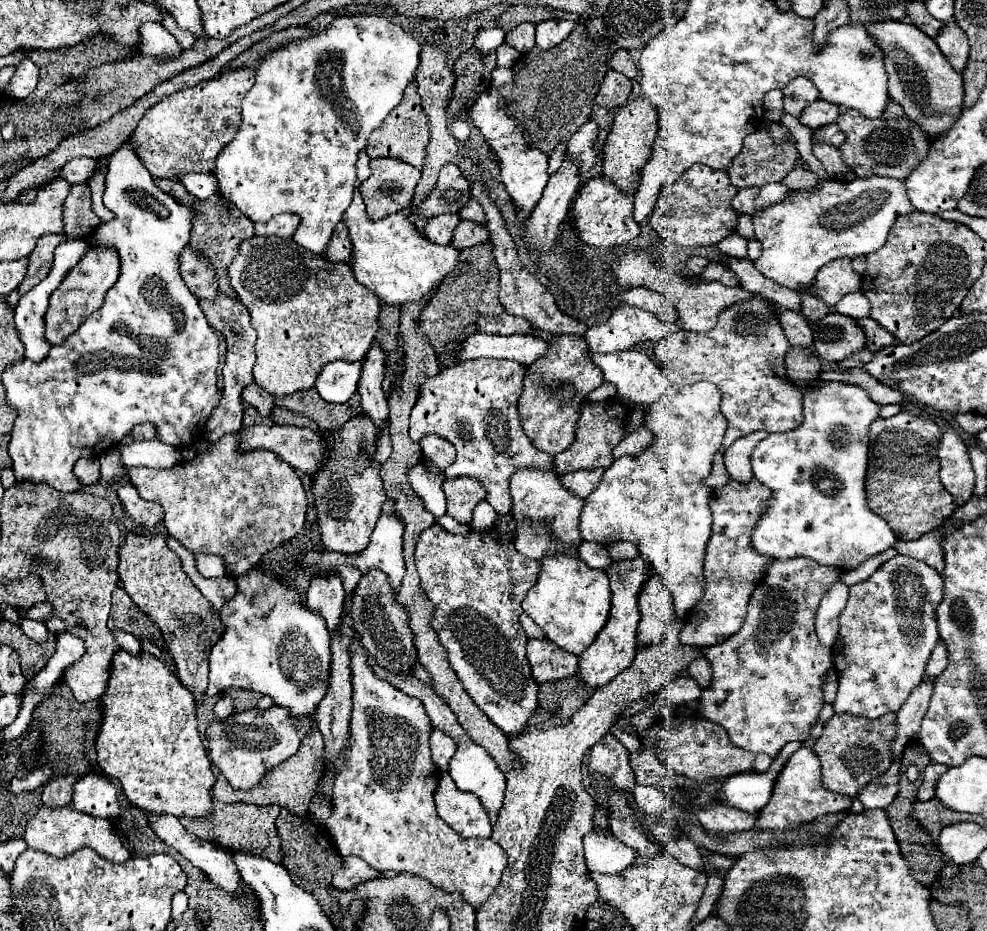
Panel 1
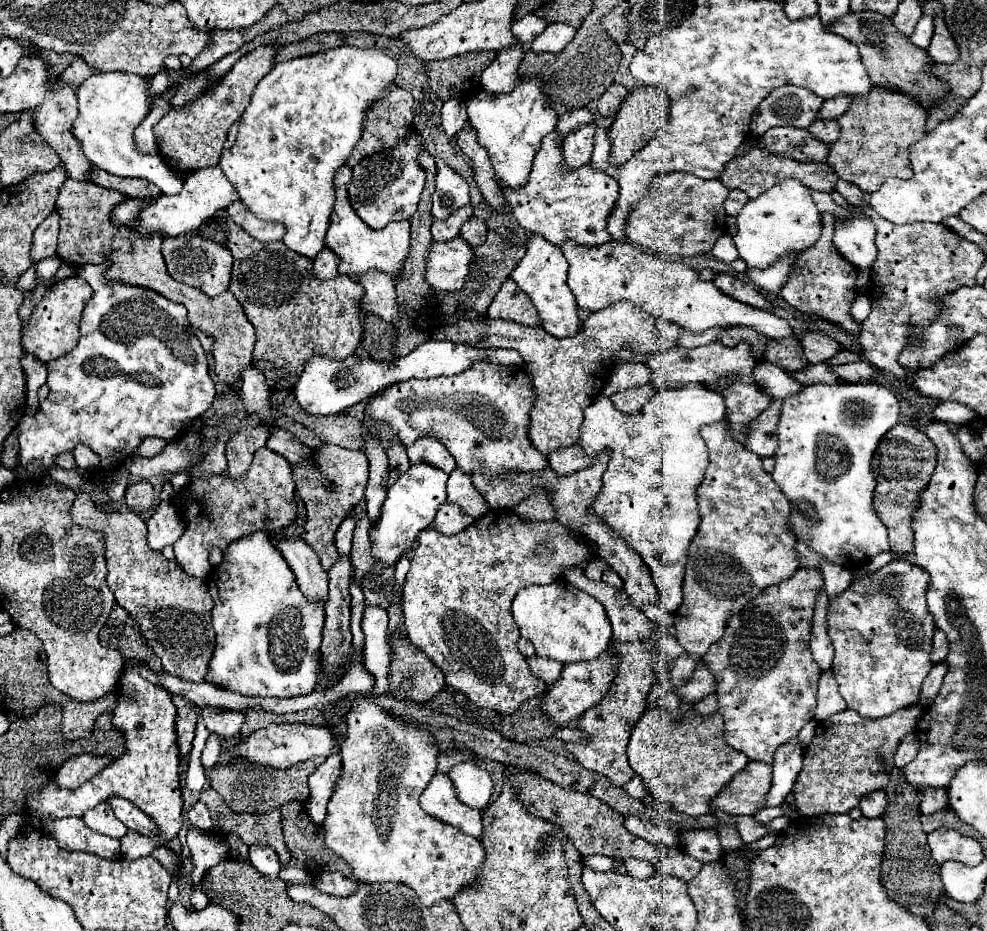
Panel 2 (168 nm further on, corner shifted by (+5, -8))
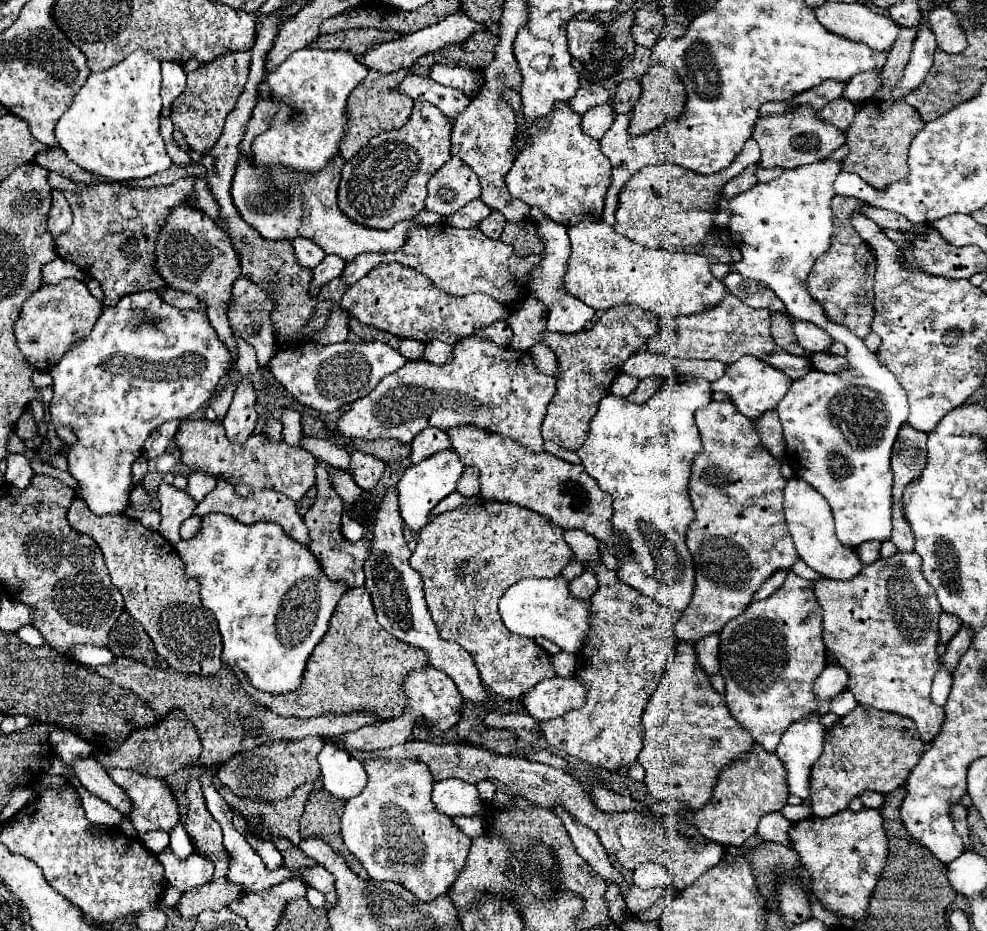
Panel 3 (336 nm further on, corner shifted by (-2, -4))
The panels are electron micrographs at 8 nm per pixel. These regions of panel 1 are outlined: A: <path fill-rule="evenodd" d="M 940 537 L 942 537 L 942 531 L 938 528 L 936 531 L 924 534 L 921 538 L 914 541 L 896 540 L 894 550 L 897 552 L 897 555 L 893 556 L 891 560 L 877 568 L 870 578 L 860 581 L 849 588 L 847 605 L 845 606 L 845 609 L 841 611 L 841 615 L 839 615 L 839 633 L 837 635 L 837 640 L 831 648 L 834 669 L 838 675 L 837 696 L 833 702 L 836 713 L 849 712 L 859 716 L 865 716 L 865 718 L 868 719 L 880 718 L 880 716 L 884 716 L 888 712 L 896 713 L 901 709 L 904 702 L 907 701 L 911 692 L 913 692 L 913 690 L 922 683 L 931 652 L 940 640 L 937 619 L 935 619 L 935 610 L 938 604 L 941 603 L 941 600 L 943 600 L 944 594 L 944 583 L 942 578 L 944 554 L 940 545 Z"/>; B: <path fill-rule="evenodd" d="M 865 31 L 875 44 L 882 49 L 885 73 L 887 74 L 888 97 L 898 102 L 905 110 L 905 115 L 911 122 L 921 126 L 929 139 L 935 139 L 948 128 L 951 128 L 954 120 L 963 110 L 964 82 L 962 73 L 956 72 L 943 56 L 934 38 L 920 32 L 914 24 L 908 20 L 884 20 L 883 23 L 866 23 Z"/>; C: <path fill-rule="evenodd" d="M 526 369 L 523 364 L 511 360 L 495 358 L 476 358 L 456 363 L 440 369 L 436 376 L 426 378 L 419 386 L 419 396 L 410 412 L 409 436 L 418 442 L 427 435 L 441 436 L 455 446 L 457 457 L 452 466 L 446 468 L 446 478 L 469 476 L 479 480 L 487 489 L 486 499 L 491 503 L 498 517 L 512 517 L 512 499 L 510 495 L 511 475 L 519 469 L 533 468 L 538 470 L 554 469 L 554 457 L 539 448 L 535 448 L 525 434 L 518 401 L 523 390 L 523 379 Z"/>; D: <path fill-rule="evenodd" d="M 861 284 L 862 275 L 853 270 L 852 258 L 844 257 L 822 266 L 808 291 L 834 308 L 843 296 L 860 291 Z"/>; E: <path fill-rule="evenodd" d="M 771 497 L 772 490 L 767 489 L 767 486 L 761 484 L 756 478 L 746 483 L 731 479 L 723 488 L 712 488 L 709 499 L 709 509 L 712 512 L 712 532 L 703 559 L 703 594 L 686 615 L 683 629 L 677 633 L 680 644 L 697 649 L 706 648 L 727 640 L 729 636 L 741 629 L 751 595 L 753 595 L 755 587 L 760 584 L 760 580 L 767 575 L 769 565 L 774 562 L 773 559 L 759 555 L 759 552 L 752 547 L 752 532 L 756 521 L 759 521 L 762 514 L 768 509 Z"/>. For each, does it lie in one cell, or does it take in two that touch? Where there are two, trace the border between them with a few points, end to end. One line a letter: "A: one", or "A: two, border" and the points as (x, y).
A: two, border (897, 553), (921, 559), (941, 573)
B: one
C: one
D: one
E: one

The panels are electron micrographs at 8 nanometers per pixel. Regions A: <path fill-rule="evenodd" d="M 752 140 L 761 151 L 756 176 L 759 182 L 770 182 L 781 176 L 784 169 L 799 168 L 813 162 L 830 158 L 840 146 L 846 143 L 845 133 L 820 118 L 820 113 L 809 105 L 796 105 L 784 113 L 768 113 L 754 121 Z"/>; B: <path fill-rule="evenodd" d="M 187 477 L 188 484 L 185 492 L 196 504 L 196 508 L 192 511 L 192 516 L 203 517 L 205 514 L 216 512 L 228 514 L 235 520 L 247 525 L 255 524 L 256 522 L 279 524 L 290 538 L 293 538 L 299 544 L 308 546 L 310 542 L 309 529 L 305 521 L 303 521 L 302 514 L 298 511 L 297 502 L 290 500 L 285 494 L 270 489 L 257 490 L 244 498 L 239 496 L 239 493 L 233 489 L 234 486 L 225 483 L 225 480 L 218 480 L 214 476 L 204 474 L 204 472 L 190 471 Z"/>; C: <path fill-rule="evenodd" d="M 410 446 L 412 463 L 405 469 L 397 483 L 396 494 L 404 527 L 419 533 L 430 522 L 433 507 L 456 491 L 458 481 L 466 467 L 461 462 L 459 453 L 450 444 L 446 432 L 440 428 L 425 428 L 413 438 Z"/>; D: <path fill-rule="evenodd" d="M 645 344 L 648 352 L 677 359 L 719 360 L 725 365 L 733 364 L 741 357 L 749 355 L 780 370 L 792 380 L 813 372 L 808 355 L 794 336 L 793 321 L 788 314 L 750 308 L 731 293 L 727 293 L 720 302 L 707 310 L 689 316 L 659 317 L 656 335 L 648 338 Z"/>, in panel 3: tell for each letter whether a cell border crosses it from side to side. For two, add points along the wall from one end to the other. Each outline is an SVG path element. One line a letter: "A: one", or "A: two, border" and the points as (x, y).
A: two, border (757, 165), (767, 168), (775, 166), (784, 168)
B: two, border (218, 480), (207, 493), (196, 505)
C: two, border (452, 449), (441, 449), (416, 463), (411, 463)
D: two, border (772, 313), (769, 319), (769, 330), (772, 339), (794, 355), (806, 355)

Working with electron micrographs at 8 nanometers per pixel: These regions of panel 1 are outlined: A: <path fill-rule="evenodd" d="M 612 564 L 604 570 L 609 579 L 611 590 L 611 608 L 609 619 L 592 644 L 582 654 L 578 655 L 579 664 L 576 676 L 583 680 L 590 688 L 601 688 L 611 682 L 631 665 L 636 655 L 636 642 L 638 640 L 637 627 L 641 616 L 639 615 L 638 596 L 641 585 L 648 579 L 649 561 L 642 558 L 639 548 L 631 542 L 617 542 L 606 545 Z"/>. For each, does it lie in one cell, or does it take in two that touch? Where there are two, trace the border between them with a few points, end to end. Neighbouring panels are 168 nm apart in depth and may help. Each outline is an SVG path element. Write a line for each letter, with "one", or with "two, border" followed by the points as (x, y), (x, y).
A: two, border (640, 555), (636, 555), (631, 559), (612, 561)

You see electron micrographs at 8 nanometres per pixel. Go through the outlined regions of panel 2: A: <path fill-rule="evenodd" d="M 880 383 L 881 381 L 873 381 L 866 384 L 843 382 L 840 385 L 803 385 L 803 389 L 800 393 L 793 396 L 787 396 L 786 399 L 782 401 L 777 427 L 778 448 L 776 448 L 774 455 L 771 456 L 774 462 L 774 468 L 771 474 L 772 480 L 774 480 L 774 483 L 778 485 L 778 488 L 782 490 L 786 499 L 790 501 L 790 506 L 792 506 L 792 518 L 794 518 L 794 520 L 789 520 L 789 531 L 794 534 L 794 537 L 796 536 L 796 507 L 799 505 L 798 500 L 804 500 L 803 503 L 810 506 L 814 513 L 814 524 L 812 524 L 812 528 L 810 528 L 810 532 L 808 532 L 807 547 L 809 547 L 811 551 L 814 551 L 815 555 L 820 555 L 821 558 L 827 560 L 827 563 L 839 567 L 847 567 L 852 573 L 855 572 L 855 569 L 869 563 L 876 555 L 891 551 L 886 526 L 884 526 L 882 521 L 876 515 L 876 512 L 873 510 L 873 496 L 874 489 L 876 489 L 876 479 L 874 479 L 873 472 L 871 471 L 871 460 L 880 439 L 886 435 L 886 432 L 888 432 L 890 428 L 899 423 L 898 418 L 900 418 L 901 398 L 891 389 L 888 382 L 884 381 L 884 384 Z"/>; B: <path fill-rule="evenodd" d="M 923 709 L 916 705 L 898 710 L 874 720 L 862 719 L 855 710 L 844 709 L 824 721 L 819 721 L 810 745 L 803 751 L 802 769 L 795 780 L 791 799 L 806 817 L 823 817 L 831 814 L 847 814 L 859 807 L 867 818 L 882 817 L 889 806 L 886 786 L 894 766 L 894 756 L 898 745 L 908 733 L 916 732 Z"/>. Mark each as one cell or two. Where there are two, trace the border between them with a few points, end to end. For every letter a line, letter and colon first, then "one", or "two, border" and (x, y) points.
A: one
B: two, border (884, 789), (874, 789), (866, 793), (859, 800), (859, 806)

